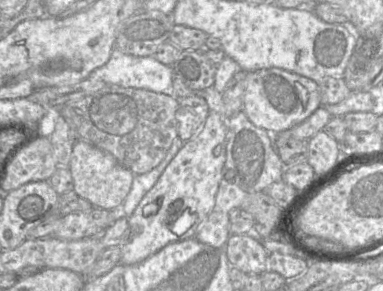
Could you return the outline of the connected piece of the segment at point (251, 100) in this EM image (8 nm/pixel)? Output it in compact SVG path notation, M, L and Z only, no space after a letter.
M270 68L247 72L242 110L249 121L269 134L286 131L306 120L320 106L318 84L298 74Z

